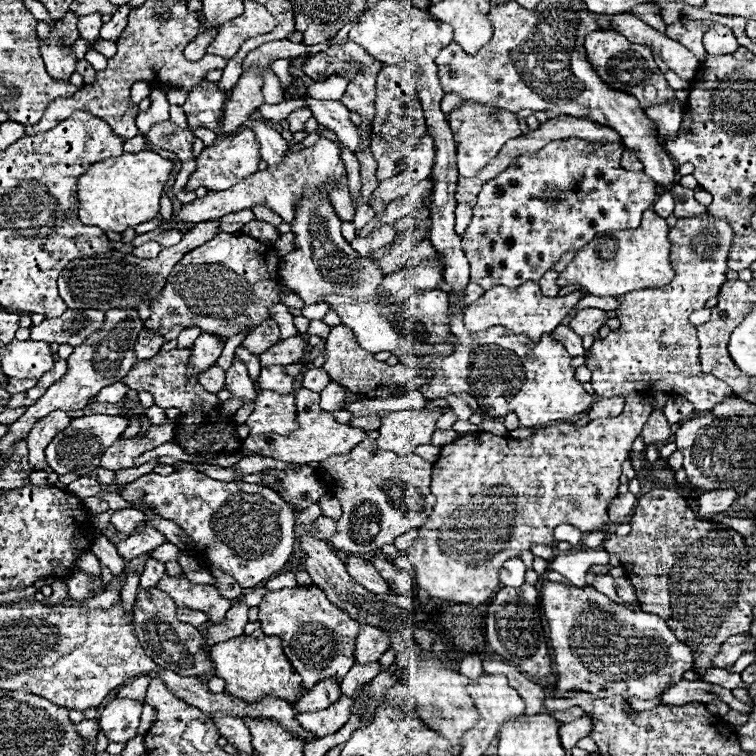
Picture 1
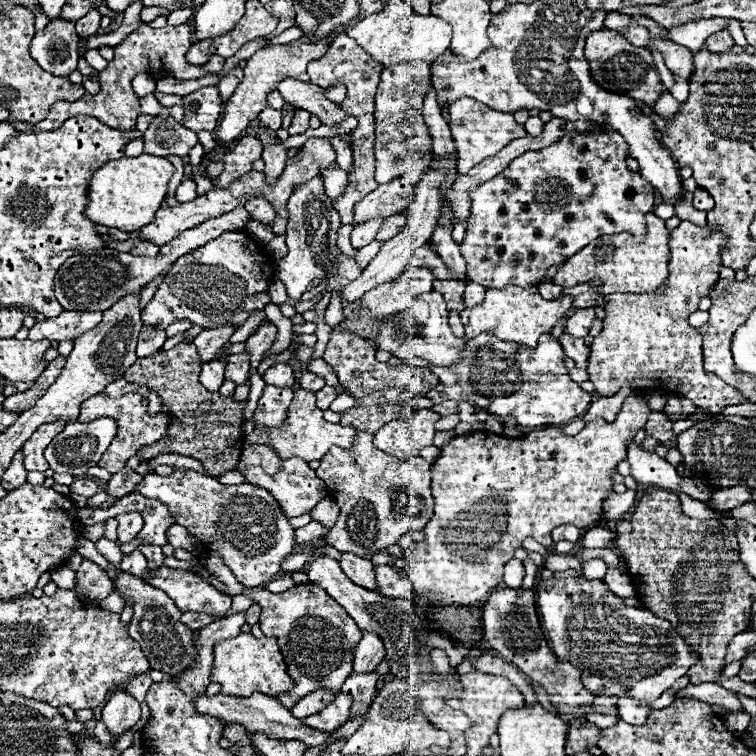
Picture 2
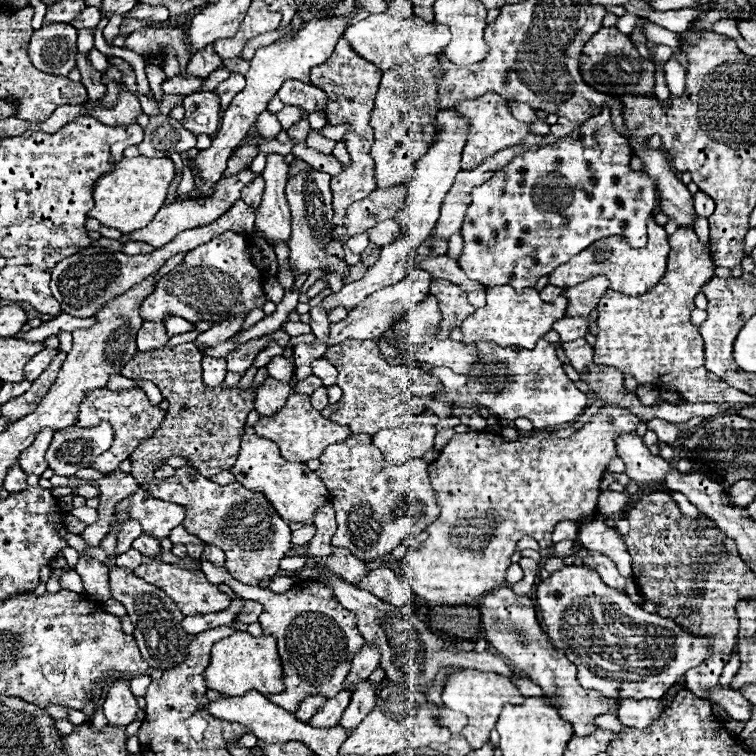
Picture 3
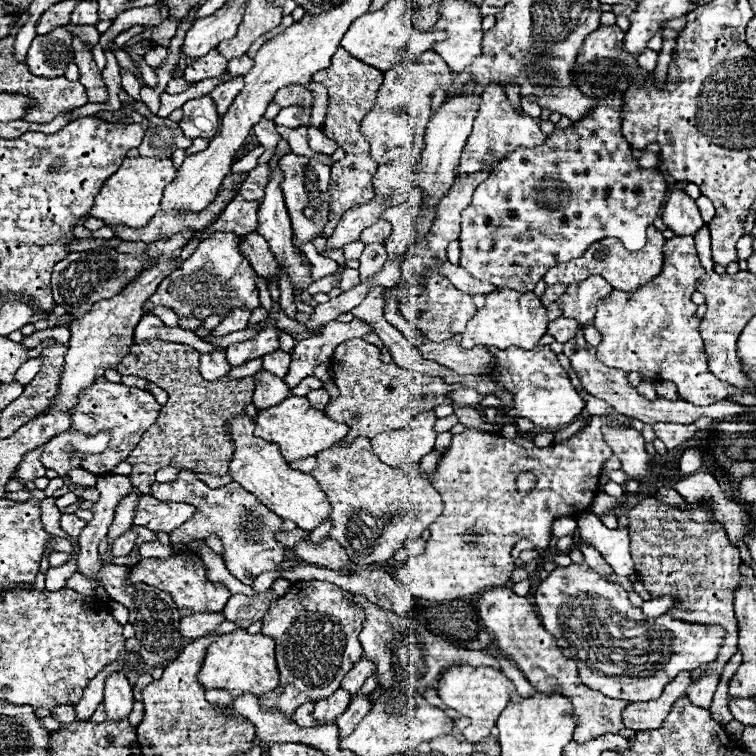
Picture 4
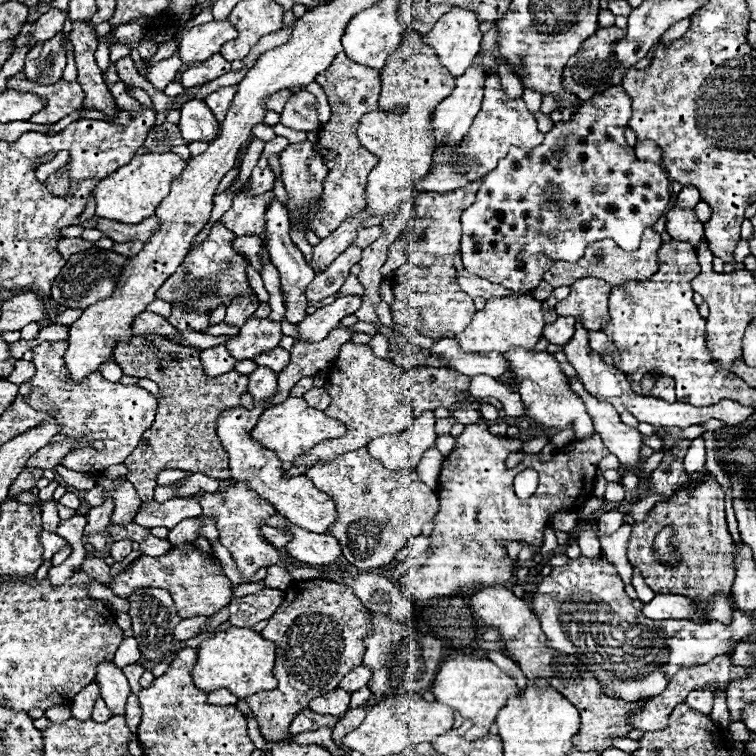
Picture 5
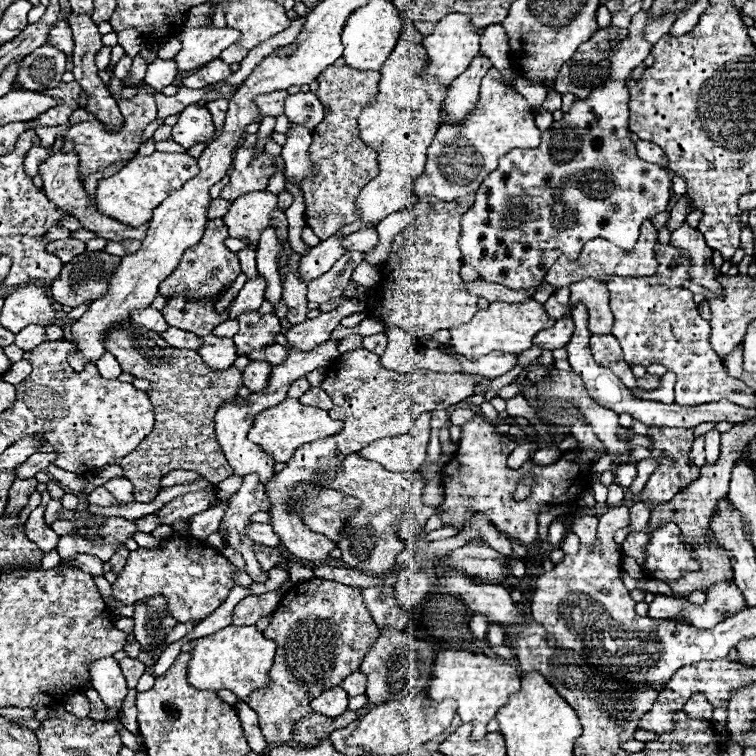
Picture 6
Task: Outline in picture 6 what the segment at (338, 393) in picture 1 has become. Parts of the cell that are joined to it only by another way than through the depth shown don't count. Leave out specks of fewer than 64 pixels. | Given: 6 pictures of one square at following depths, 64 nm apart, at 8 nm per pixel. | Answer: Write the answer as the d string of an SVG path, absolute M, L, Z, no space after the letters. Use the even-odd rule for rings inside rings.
M310 388L302 398L302 404L306 406L314 406L314 408L322 408L322 410L330 410L332 408L332 400L330 396L322 390L322 388Z

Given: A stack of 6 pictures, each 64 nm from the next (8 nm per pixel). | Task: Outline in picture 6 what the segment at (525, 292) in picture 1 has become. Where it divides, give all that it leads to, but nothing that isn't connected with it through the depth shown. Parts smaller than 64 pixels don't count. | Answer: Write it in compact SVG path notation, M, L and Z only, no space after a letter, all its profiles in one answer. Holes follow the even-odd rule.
M528 300L522 304L506 304L506 302L492 302L486 310L478 310L470 322L452 326L450 328L450 352L452 356L466 356L468 360L476 360L484 354L490 354L494 350L504 354L520 354L522 350L528 350L532 346L532 338L554 326L554 320L548 318L542 304Z

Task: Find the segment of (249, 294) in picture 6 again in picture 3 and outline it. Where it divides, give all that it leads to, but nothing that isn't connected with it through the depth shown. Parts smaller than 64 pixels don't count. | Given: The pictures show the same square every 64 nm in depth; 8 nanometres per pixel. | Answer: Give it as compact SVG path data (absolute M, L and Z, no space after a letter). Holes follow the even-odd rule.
M232 318L232 322L218 322L214 324L210 330L202 332L196 340L200 344L218 344L218 342L226 342L232 334L240 332L244 324L244 318Z

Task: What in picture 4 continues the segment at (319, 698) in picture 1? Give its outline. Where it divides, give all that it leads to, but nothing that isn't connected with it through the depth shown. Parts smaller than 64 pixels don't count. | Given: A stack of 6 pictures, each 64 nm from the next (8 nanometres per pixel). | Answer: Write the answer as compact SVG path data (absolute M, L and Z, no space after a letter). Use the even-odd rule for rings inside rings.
M312 702L302 704L302 706L294 712L292 720L294 720L298 726L320 726L320 722L316 722L316 718L312 716Z

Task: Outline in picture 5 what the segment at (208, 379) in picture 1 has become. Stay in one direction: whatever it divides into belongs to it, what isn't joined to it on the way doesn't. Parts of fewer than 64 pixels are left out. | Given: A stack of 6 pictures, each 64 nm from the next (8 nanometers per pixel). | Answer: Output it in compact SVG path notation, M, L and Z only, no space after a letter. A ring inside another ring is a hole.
M218 344L214 348L202 350L200 360L202 360L204 372L208 376L220 376L224 372L230 372L230 370L234 370L234 364L236 364L236 360L228 354L226 344Z

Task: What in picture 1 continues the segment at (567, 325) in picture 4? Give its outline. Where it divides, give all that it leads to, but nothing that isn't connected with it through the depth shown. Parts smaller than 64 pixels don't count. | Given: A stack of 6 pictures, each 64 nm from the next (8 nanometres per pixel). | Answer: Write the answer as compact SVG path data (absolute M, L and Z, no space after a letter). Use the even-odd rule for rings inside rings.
M584 308L580 310L572 320L570 320L570 328L578 334L578 336L586 336L586 334L594 334L600 326L606 324L606 312L598 310L598 308Z

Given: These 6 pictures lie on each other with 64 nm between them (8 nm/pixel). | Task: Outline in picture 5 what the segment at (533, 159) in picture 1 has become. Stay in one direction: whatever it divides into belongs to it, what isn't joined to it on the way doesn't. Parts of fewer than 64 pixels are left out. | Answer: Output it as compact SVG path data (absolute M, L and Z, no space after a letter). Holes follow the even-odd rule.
M610 86L604 94L582 102L568 122L554 124L540 146L532 150L508 150L506 158L498 162L498 168L484 176L474 204L460 216L460 254L464 268L508 290L528 294L542 282L544 272L550 270L556 260L576 262L582 258L588 242L610 238L626 252L638 250L642 230L656 224L668 210L670 180L662 166L640 162L634 156L634 148L628 146L624 138L628 120L628 94L622 86Z

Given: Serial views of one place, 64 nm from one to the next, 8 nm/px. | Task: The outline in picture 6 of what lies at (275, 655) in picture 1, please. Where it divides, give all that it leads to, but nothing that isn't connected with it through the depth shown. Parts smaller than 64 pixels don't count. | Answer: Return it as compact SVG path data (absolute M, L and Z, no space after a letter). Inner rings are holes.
M226 626L206 638L196 640L190 650L188 682L200 690L232 690L240 700L252 690L268 686L268 668L272 666L276 644L266 640L256 626Z

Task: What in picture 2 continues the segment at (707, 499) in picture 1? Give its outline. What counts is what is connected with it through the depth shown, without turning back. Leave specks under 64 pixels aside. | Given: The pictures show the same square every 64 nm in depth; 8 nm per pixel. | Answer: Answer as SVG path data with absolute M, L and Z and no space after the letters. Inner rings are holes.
M740 482L740 486L732 486L732 488L720 488L716 490L714 498L708 502L712 508L724 512L724 510L732 510L738 508L746 502L752 500L752 494L748 490L748 486L744 486L744 482Z

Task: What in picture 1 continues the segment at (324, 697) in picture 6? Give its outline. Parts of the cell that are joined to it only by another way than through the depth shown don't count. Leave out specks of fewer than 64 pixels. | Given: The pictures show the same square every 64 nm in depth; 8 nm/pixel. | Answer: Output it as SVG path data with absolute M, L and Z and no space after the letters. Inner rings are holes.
M340 696L340 702L336 702L336 706L328 706L328 710L298 714L296 720L300 722L302 728L306 728L314 736L322 738L322 736L328 736L328 734L334 734L336 730L340 730L346 724L346 720L350 718L350 710L352 710L352 698Z

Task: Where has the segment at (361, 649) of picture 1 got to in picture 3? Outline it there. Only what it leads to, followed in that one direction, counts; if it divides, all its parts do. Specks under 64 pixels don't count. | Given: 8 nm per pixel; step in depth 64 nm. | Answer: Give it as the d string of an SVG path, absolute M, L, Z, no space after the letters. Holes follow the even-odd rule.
M364 644L364 648L352 660L352 670L344 682L344 688L352 690L354 684L366 680L378 668L378 662L380 662L380 652L374 646Z

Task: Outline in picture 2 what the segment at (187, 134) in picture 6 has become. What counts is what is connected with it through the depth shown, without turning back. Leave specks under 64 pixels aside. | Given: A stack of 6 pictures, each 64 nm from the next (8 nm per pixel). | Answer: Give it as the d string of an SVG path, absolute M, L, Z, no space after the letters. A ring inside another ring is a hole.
M216 86L200 88L188 96L184 96L184 122L182 126L192 132L208 130L214 132L218 126L218 116L222 112L222 98Z

